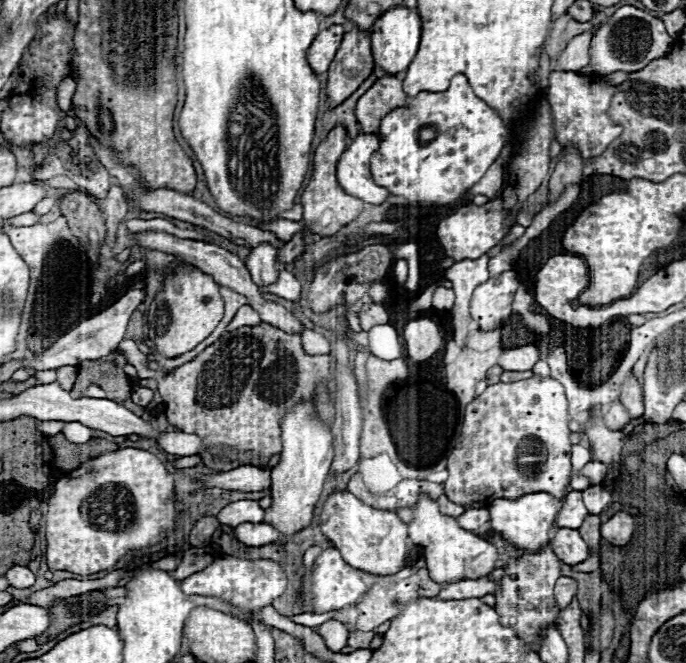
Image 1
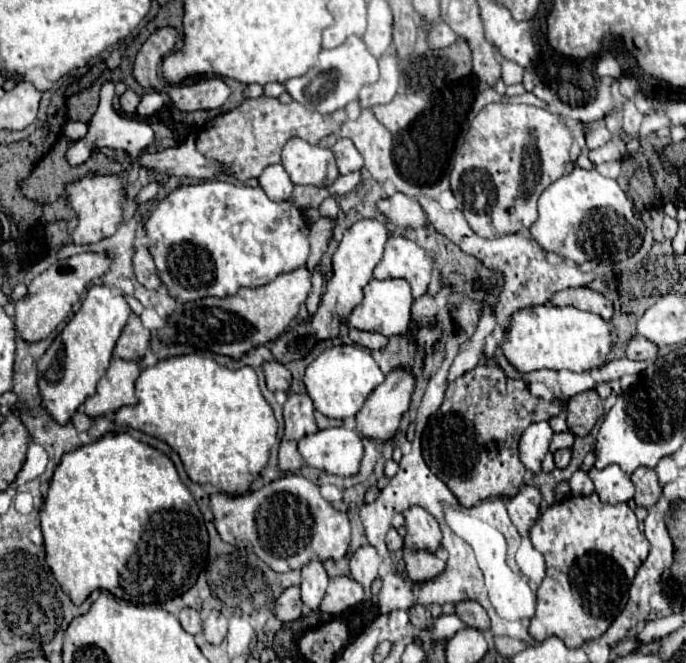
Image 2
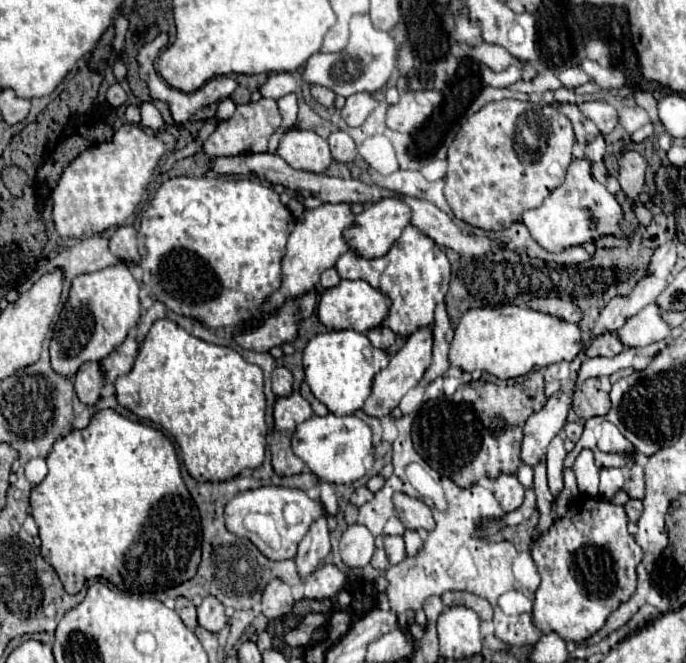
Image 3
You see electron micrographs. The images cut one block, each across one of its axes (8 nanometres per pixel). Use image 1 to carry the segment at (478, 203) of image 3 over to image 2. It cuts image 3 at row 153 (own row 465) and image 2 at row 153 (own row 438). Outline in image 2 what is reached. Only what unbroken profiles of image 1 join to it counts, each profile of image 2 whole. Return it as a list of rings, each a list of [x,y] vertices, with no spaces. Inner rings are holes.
[[[494,102],[480,110],[480,114],[472,120],[466,140],[458,148],[454,166],[450,170],[452,192],[470,228],[482,238],[500,238],[522,228],[530,228],[538,218],[538,196],[566,172],[566,164],[570,162],[570,146],[570,130],[566,128],[564,120],[550,110],[512,102]]]

